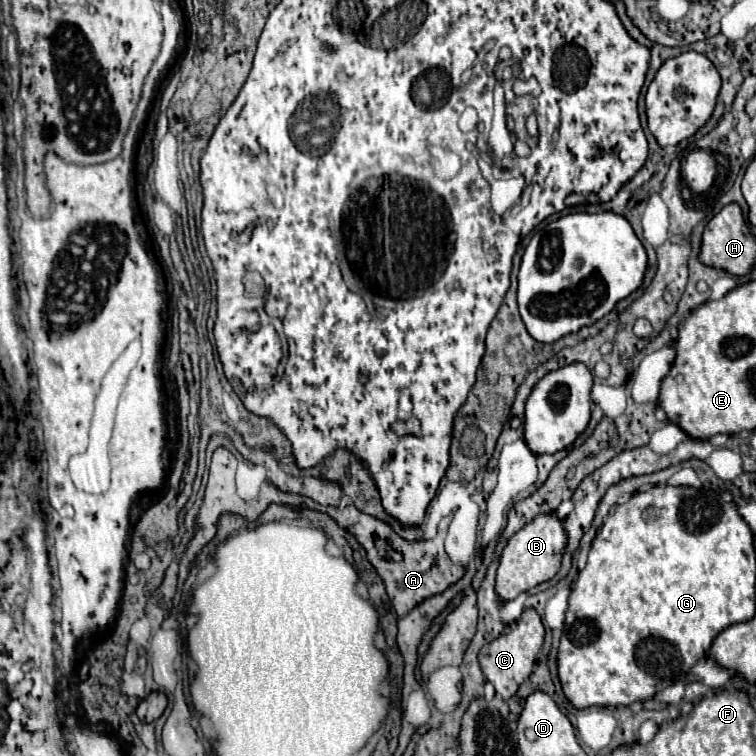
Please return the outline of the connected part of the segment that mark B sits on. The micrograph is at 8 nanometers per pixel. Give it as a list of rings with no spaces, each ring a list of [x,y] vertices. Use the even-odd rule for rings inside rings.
[[[539,515],[531,523],[527,523],[521,531],[517,531],[505,545],[499,567],[497,567],[497,577],[495,577],[495,591],[503,601],[515,599],[519,593],[551,579],[561,565],[563,549],[565,549],[567,537],[563,531],[563,523],[555,519],[553,515]]]

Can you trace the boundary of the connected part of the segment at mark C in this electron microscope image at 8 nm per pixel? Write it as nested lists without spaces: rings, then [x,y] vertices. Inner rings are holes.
[[[529,607],[521,613],[521,617],[511,623],[497,639],[493,639],[491,643],[487,643],[481,653],[479,653],[479,663],[481,663],[481,669],[483,669],[483,675],[487,681],[493,683],[495,691],[503,697],[503,699],[509,699],[517,693],[519,685],[533,673],[533,665],[535,665],[535,653],[541,649],[543,645],[543,635],[545,635],[545,629],[543,629],[543,623],[541,623],[541,617],[539,613]]]

